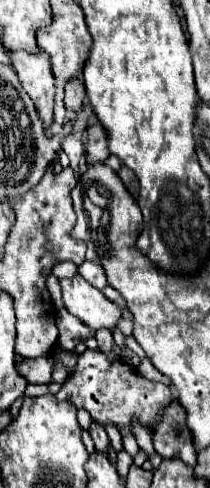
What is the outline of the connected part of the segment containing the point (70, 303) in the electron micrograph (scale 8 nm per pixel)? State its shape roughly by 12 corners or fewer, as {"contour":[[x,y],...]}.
{"contour":[[80,273],[60,279],[66,309],[92,331],[114,329],[116,303]]}

